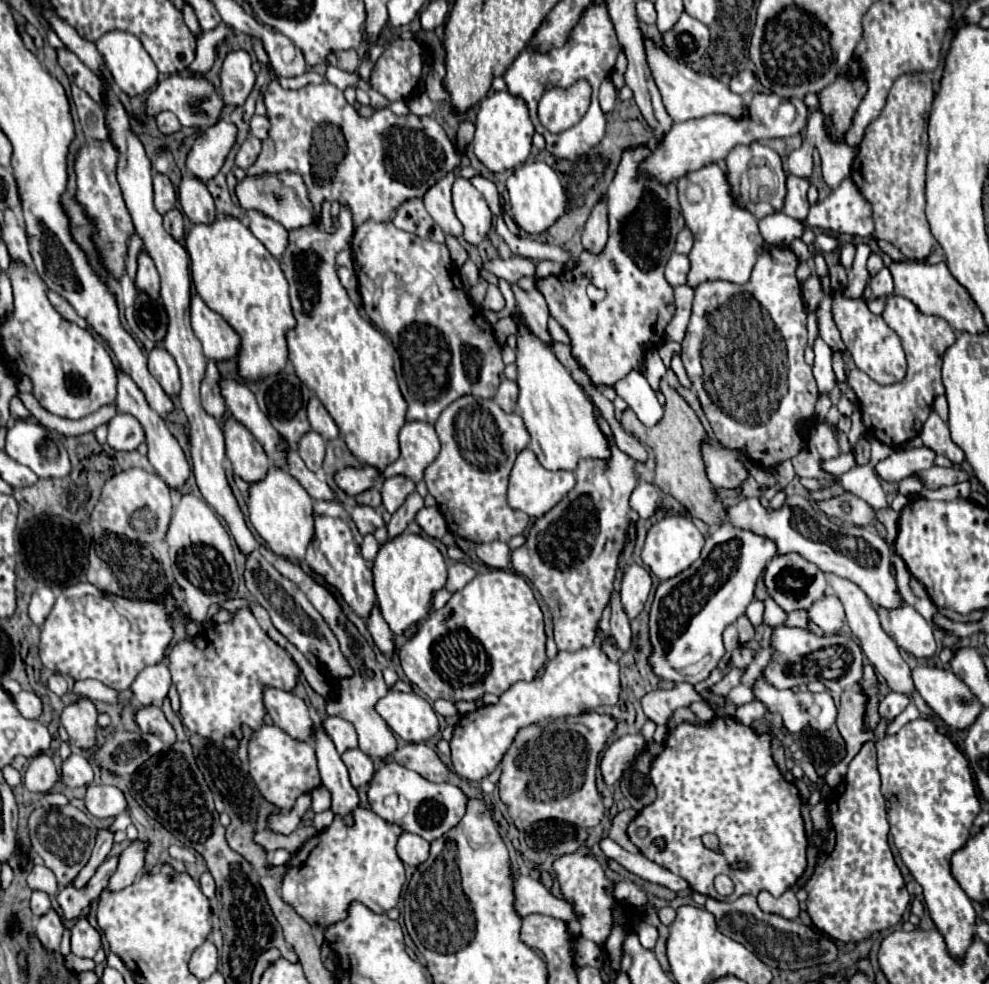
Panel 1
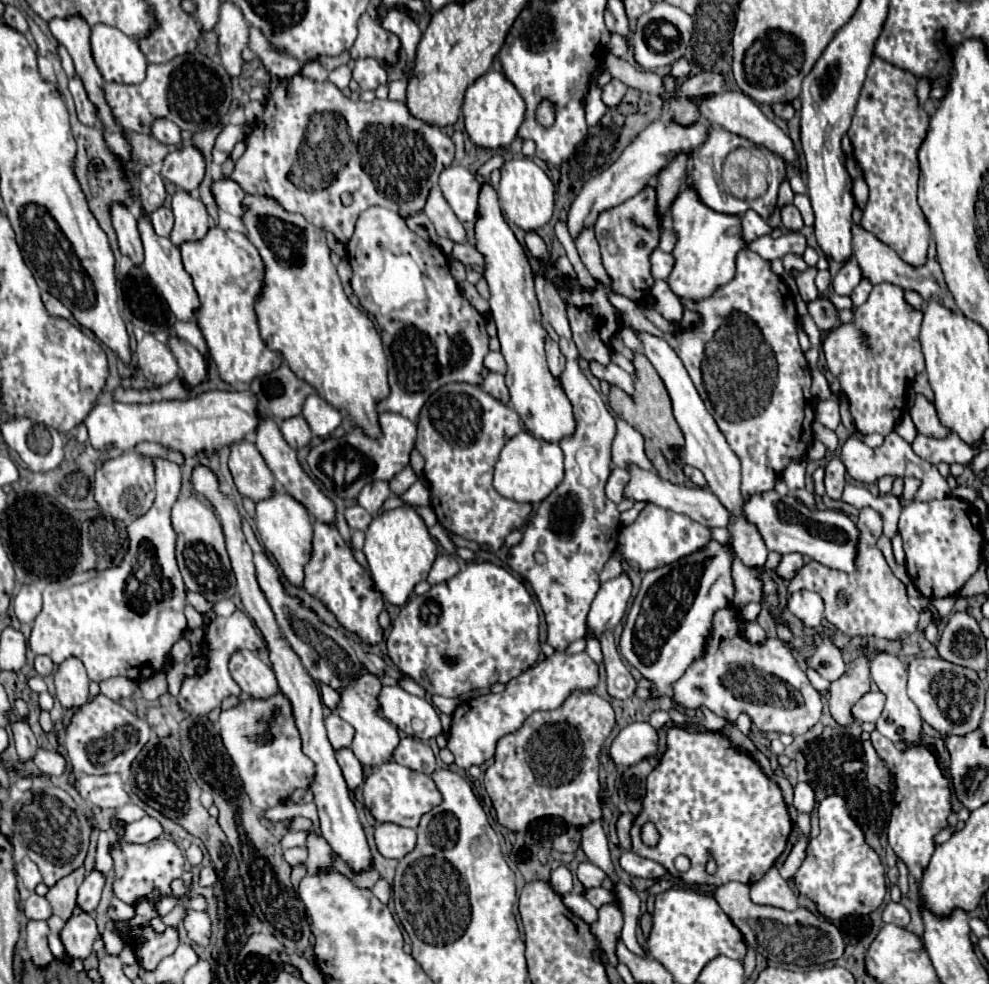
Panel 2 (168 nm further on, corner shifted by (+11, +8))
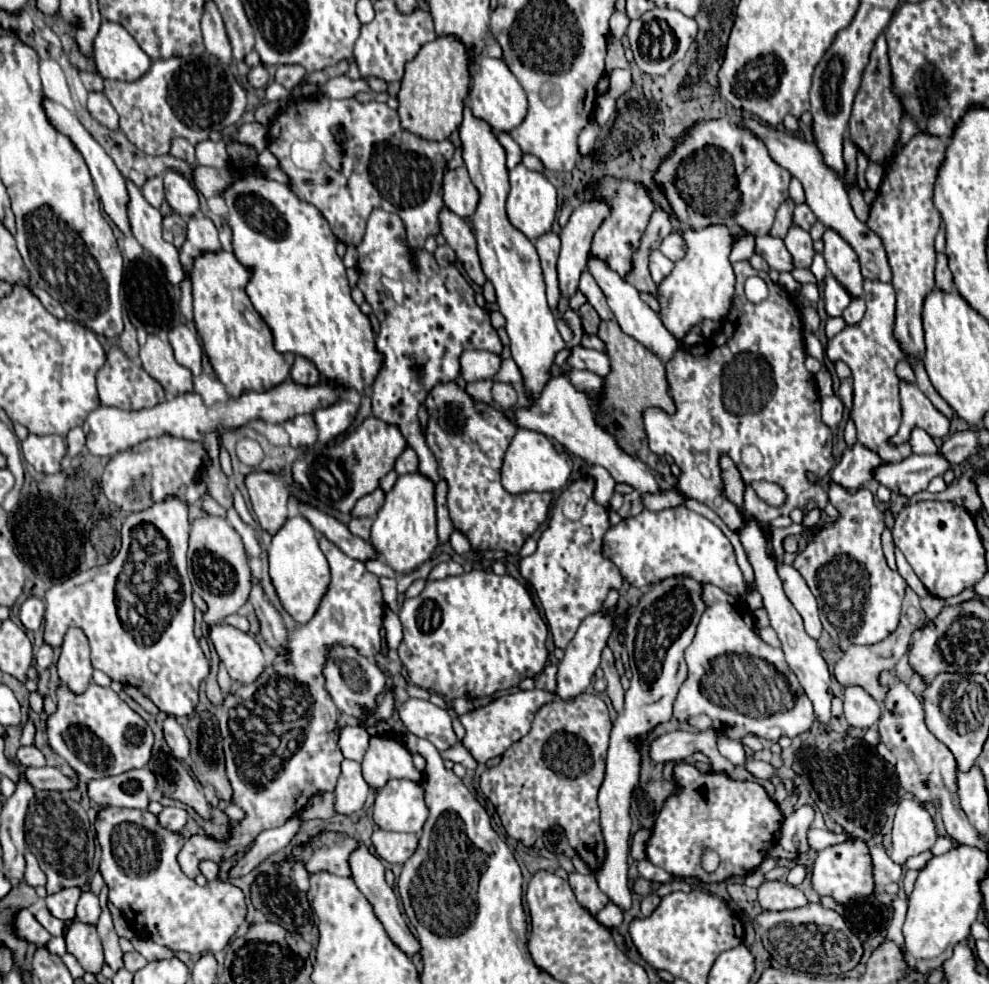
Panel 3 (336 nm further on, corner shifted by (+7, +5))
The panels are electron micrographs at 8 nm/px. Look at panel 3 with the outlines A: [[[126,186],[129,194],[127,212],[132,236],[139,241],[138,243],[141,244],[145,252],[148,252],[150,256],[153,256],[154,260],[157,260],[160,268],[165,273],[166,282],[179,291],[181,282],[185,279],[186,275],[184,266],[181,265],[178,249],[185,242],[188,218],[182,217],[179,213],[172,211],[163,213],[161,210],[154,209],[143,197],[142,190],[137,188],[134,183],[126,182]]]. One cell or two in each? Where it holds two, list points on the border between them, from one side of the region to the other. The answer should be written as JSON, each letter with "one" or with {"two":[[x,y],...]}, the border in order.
{"A":{"two":[[165,213],[161,219],[161,235],[177,249]]}}

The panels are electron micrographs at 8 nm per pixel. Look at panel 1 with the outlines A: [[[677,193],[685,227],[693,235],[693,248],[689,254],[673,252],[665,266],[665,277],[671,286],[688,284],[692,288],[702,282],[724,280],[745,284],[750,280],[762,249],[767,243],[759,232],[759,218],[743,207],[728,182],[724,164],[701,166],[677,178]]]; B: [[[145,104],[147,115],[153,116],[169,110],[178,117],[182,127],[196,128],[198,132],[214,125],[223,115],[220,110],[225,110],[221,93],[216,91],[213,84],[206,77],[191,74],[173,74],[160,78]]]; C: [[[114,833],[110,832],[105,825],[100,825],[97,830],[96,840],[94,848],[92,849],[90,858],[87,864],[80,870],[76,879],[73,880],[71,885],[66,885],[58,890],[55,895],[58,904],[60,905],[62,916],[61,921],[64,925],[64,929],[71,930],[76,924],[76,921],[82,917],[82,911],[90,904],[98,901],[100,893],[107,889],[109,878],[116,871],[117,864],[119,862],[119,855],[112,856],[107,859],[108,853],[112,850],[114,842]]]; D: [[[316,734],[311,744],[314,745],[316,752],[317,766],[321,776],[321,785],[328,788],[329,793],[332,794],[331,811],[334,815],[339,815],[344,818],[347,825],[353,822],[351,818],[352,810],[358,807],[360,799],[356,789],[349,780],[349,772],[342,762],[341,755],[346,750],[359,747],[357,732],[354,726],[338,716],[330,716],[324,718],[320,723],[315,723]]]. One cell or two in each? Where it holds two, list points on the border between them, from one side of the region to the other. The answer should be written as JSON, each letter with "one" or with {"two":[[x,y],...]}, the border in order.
{"A":{"two":[[687,254],[690,266],[686,276],[686,283]]},"B":"one","C":{"two":[[106,858],[81,888],[71,884]]},"D":{"two":[[319,723],[319,726],[331,740],[335,750],[340,755]]}}

